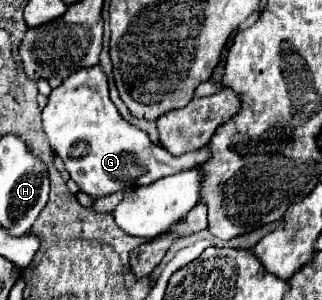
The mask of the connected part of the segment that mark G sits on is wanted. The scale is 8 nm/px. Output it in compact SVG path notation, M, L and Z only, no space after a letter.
M98 65L76 71L60 87L52 89L48 103L42 109L42 129L44 129L44 135L48 137L54 153L64 161L64 167L66 167L70 179L80 187L80 191L84 191L86 195L90 195L94 199L110 195L114 191L126 191L126 189L150 185L166 175L174 175L178 171L192 169L192 167L196 167L196 163L202 163L210 157L208 147L202 147L194 153L184 153L180 157L174 157L166 149L162 149L158 143L152 143L146 131L124 121L108 97L108 81Z

